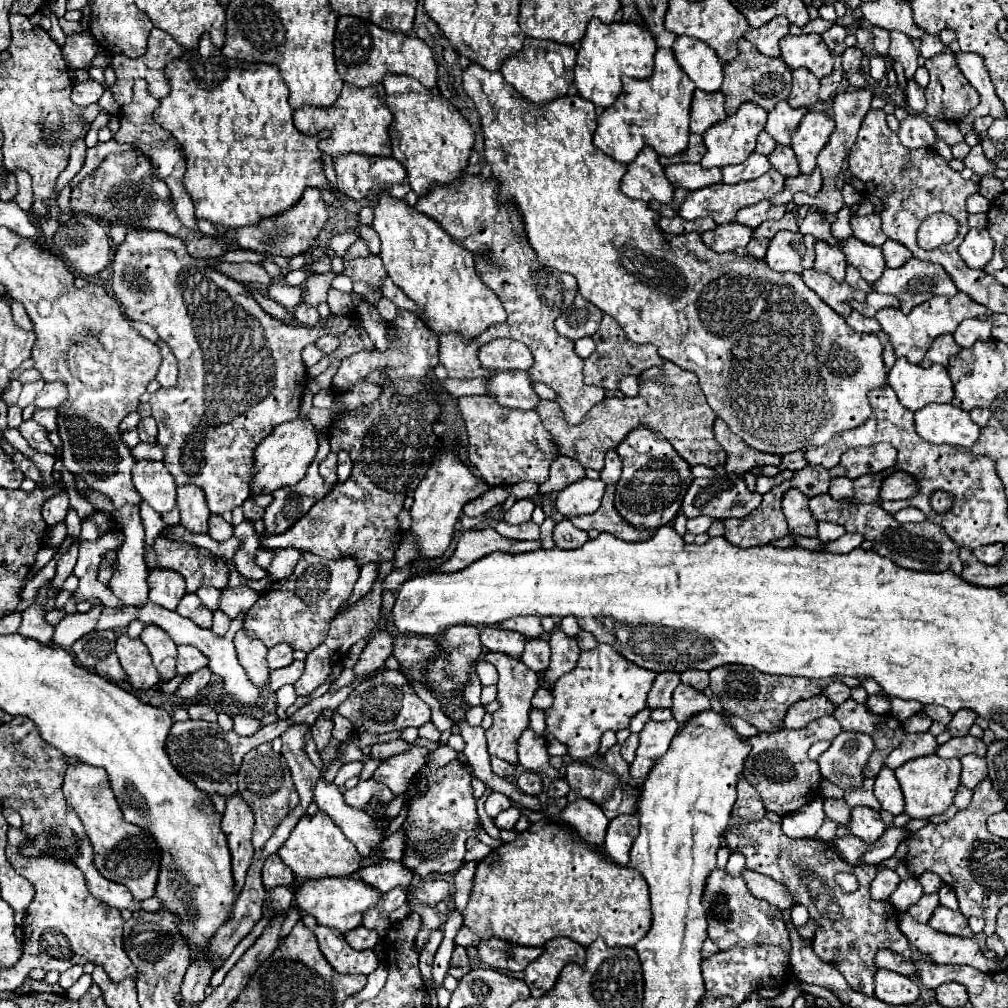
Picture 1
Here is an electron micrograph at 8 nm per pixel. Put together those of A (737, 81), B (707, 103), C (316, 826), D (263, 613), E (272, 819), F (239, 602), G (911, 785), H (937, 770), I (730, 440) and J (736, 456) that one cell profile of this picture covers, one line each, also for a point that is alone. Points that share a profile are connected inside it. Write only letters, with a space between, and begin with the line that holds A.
A
B
C
D
E
F
G H
I J

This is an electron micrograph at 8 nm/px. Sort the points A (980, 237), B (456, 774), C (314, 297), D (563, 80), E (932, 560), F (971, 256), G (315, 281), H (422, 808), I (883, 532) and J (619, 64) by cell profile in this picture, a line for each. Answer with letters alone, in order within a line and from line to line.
A F
B H
C G
D
E I
J

